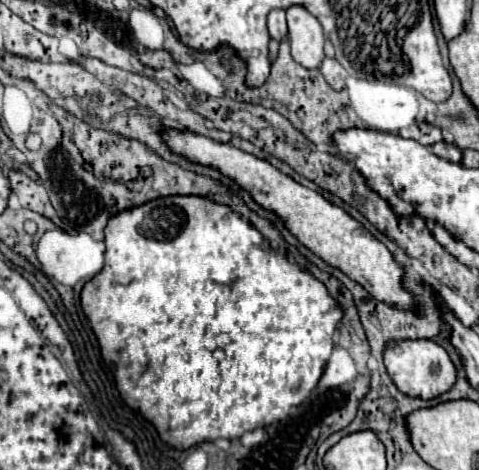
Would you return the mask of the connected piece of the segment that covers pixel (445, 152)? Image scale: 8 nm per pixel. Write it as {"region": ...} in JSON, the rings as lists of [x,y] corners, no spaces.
{"region":[[[444,141],[434,143],[434,145],[432,145],[432,151],[434,151],[438,157],[442,157],[442,159],[446,159],[446,161],[450,161],[450,163],[460,163],[460,159],[462,159],[462,151],[460,151],[456,145],[450,145],[450,143],[444,143]]]}

